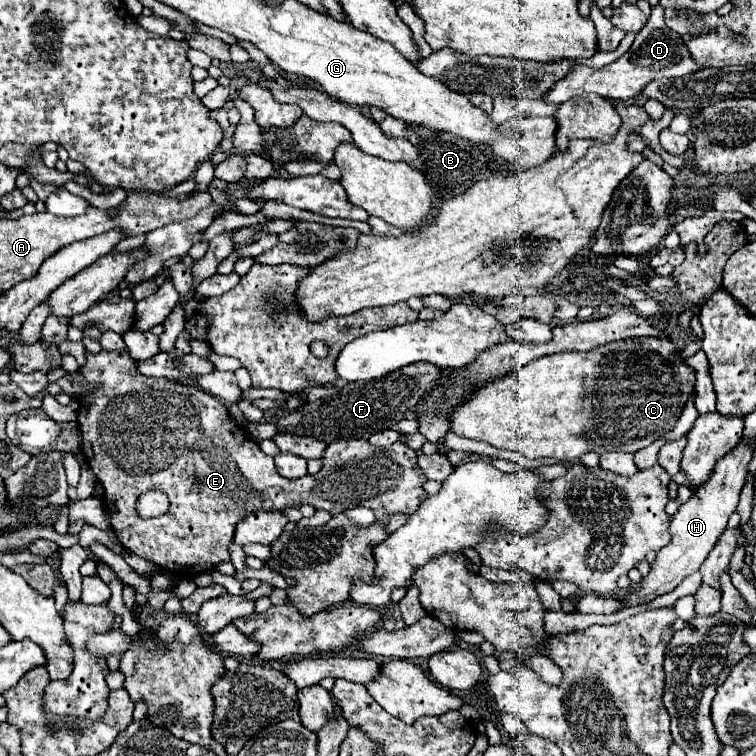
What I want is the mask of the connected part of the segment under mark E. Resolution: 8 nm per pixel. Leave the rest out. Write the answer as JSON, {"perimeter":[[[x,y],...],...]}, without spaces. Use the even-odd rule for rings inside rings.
{"perimeter":[[[86,352],[86,364],[80,368],[80,374],[96,388],[90,398],[80,400],[78,424],[82,432],[82,452],[90,470],[106,490],[104,500],[110,504],[114,534],[126,550],[156,564],[158,568],[184,578],[212,570],[220,562],[228,562],[228,548],[232,544],[236,524],[250,512],[282,512],[286,508],[312,504],[316,510],[326,510],[336,516],[346,508],[368,506],[374,510],[376,520],[386,524],[390,514],[412,514],[426,500],[426,492],[422,488],[426,478],[416,464],[416,452],[402,442],[394,442],[388,448],[376,448],[358,438],[330,442],[322,458],[322,470],[318,474],[306,474],[302,478],[290,480],[276,472],[272,456],[266,456],[252,438],[244,438],[248,432],[240,430],[240,426],[230,418],[222,400],[206,394],[204,390],[198,390],[196,386],[166,378],[146,378],[134,370],[134,364],[136,362],[130,360],[126,352]],[[146,490],[164,492],[170,500],[168,512],[158,518],[140,518],[136,500]]]}

